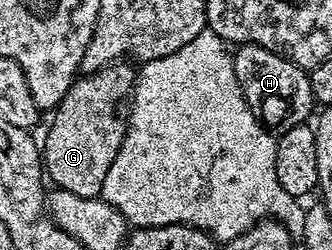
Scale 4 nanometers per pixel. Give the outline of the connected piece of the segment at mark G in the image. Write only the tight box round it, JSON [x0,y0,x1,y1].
[41,62,137,198]

